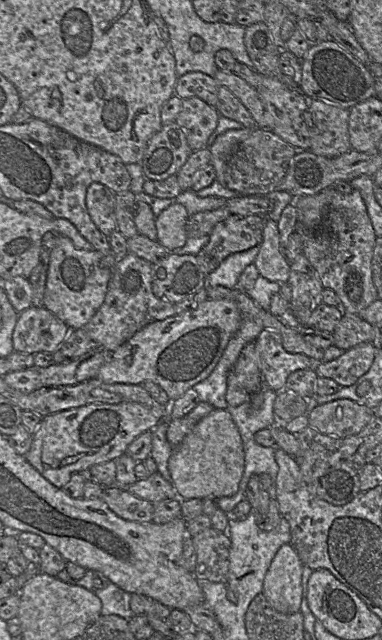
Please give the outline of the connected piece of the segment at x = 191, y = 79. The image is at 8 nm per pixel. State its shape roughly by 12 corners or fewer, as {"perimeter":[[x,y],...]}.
{"perimeter":[[202,72],[178,77],[175,95],[216,108],[219,85]]}

